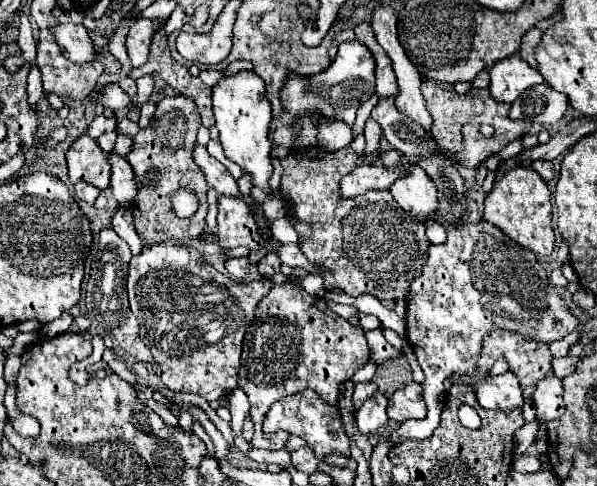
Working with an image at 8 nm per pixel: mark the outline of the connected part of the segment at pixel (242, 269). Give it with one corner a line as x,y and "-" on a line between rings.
235,257
235,259
227,259
227,271
235,277
235,279
245,279
249,273
249,259
247,257

